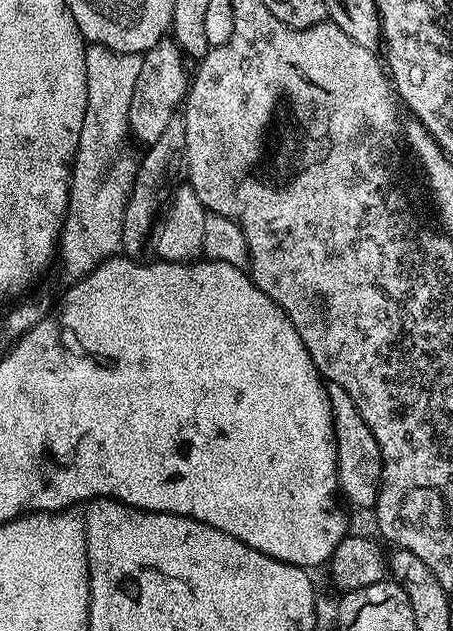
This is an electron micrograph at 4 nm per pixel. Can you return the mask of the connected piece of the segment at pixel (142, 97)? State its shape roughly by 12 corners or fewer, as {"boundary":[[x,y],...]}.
{"boundary":[[171,38],[141,58],[129,127],[160,139],[189,92],[186,59]]}

